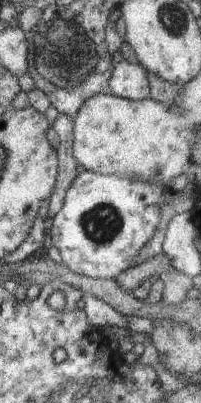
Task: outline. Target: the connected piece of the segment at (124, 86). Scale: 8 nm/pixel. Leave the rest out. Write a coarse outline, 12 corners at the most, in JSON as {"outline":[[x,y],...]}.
{"outline":[[138,62],[112,69],[112,94],[133,101],[151,96],[147,72]]}

